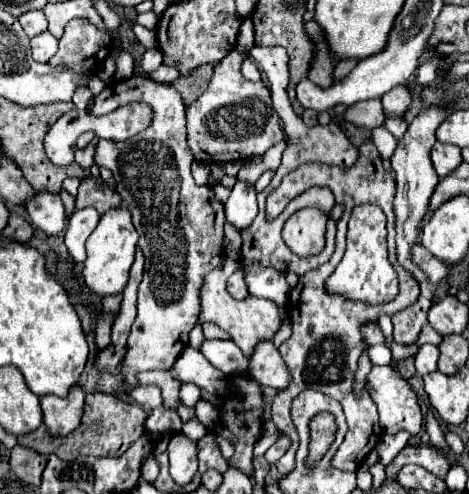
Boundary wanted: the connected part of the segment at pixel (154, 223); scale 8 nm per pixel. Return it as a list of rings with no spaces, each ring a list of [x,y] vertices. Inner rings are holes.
[[[136,75],[135,81],[129,79],[129,81],[117,81],[107,85],[95,97],[91,113],[99,117],[131,101],[147,101],[149,105],[155,105],[155,119],[151,127],[121,143],[99,141],[95,149],[95,163],[111,169],[117,193],[121,195],[125,207],[133,215],[133,225],[139,231],[139,247],[145,253],[145,273],[137,293],[137,317],[127,339],[127,355],[121,361],[121,373],[119,373],[121,383],[125,385],[125,393],[129,393],[133,387],[139,385],[137,373],[153,371],[153,369],[171,369],[179,353],[189,345],[189,331],[193,329],[199,317],[201,281],[209,271],[213,271],[223,261],[221,243],[223,243],[223,223],[225,223],[223,205],[215,199],[213,189],[209,185],[197,187],[191,177],[189,167],[193,161],[193,153],[187,145],[185,105],[181,101],[181,95],[171,85],[157,83],[149,76]]]

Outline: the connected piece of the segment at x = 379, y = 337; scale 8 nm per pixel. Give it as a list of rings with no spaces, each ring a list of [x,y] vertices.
[[[365,325],[363,327],[363,337],[367,341],[367,347],[376,343],[383,343],[383,333],[381,333],[379,325]]]

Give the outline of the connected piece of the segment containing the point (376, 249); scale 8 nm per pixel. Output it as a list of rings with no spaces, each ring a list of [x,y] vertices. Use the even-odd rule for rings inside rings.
[[[357,205],[349,219],[349,241],[343,261],[337,265],[333,275],[325,281],[329,295],[339,295],[349,301],[361,301],[367,305],[389,303],[399,293],[397,271],[391,267],[385,243],[385,215],[377,205]]]

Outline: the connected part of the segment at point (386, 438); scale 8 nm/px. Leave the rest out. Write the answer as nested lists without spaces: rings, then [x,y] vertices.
[[[399,431],[397,435],[383,435],[381,437],[381,443],[377,443],[375,449],[377,449],[379,457],[381,457],[383,467],[387,467],[397,457],[397,453],[407,445],[409,437],[411,435],[407,431]]]

